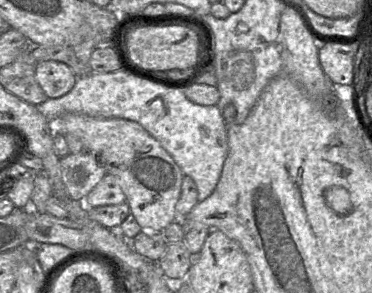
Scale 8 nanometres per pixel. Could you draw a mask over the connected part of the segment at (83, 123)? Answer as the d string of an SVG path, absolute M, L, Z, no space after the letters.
M64 113L63 115L59 115L54 120L48 120L48 121L53 123L53 126L55 127L55 133L57 132L64 134L73 134L79 137L89 148L89 151L95 155L98 162L105 169L106 174L113 175L118 179L118 184L126 196L126 203L129 206L130 214L134 216L135 220L140 225L143 231L160 232L169 224L176 221L176 204L181 195L181 186L182 181L184 179L184 174L180 169L180 167L175 162L175 160L173 159L173 157L139 123L123 118L97 118L82 113Z

